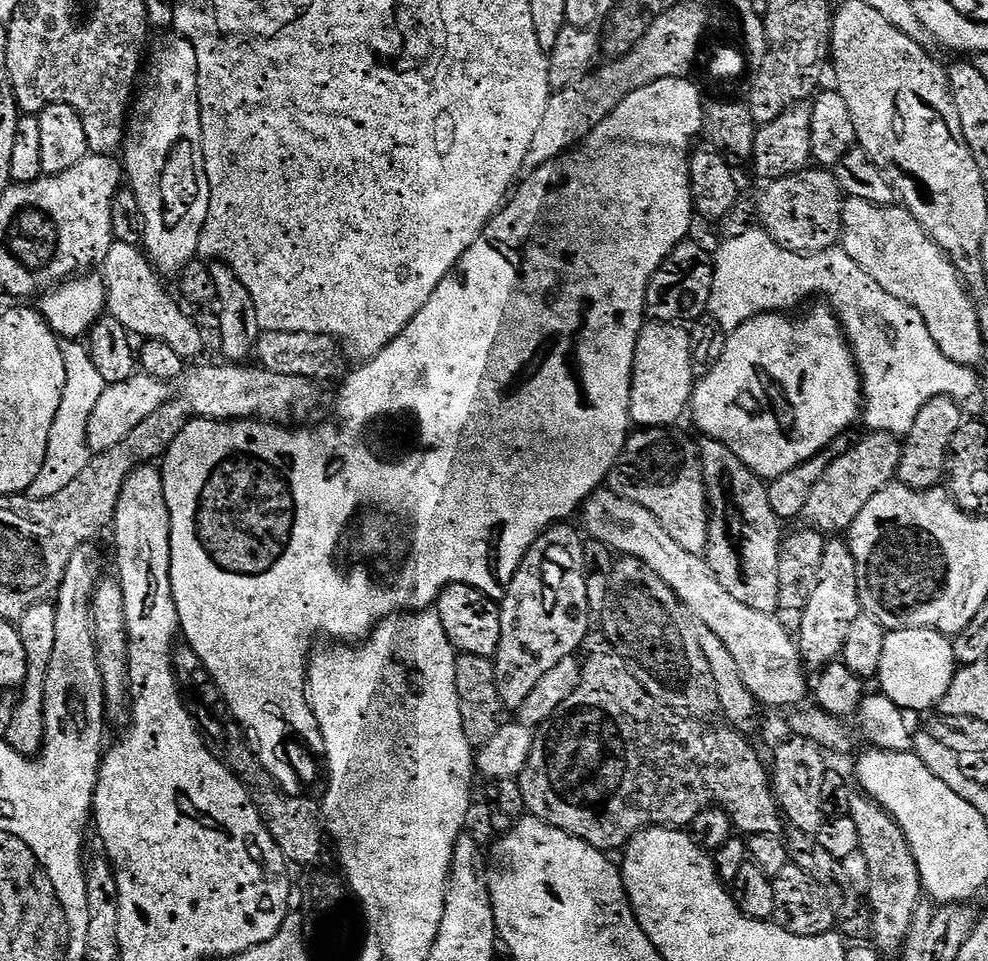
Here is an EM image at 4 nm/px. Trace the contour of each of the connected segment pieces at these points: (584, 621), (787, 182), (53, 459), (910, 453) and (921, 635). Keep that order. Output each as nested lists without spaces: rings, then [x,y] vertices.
[[[567,523],[553,524],[551,528],[544,529],[533,544],[528,548],[528,553],[522,558],[514,578],[507,581],[502,595],[504,600],[499,601],[500,621],[502,634],[498,638],[498,650],[494,657],[496,666],[496,681],[498,694],[502,698],[505,709],[518,710],[526,700],[530,690],[538,686],[538,681],[558,666],[567,656],[579,653],[579,648],[587,641],[590,635],[588,620],[590,613],[587,600],[588,576],[584,572],[586,555],[584,540],[572,528],[567,528]]]
[[[812,166],[793,176],[771,181],[765,188],[768,189],[760,196],[759,223],[775,244],[791,252],[807,254],[835,248],[841,243],[842,193],[831,171]]]
[[[72,338],[61,339],[59,350],[62,352],[62,362],[65,363],[66,383],[63,386],[62,399],[58,404],[54,423],[50,428],[42,470],[28,487],[27,495],[36,500],[53,497],[66,486],[70,486],[70,483],[74,482],[89,464],[92,451],[87,441],[87,422],[96,401],[104,398],[107,391],[105,379],[95,369],[88,349],[81,341]]]
[[[939,395],[922,406],[914,418],[907,435],[903,437],[900,450],[897,481],[910,489],[920,491],[937,487],[945,477],[950,439],[964,423],[959,401]]]
[[[907,628],[889,631],[882,648],[881,668],[878,673],[879,691],[905,713],[935,709],[950,690],[957,670],[952,640],[929,628]]]

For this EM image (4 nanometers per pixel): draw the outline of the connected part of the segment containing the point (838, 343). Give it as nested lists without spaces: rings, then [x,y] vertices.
[[[819,302],[812,308],[812,312],[805,314],[801,320],[792,321],[788,314],[780,312],[765,312],[763,315],[750,318],[745,324],[740,324],[738,330],[727,333],[728,341],[722,350],[722,358],[705,376],[695,381],[692,389],[690,417],[698,427],[704,431],[703,435],[709,440],[722,442],[753,474],[761,478],[773,478],[794,470],[800,463],[806,462],[814,455],[818,455],[832,439],[838,438],[851,429],[862,416],[864,403],[864,382],[856,360],[852,357],[852,347],[848,345],[848,338],[844,335],[844,327],[840,325],[840,317],[832,311],[827,303]]]

